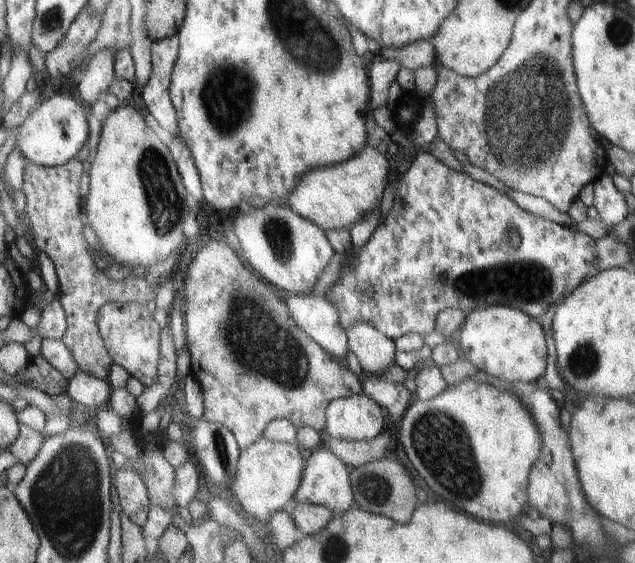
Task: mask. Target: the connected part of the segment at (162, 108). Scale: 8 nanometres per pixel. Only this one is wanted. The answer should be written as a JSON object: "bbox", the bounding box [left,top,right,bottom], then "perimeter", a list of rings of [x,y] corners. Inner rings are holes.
{"bbox":[143,35,183,138],"perimeter":[[[180,35],[154,41],[154,74],[144,85],[143,98],[158,122],[176,138],[183,138],[179,112],[172,98],[173,74],[182,48]]]}

